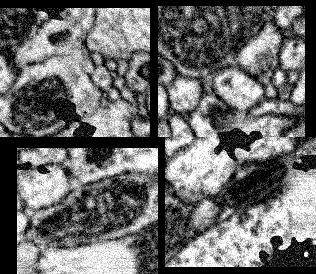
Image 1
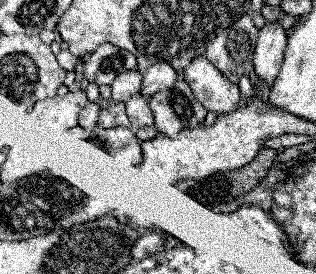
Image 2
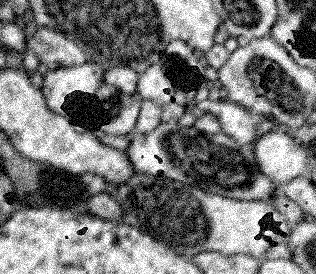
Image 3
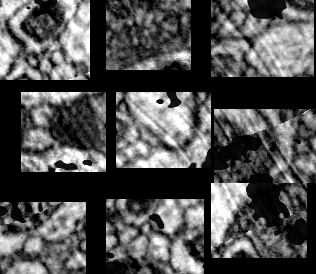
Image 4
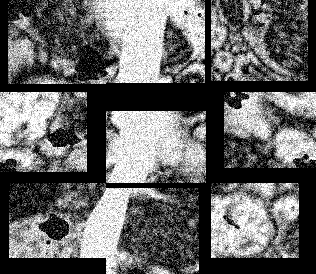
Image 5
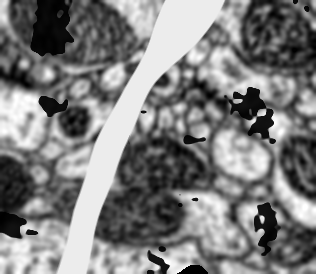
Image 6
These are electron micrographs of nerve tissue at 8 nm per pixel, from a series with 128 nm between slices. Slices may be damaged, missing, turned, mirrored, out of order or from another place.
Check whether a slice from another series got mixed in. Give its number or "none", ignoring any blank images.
none

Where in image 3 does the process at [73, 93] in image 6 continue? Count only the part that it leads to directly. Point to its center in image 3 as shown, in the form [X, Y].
[125, 79]

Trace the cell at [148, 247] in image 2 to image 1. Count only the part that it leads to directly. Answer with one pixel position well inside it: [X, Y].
[205, 211]

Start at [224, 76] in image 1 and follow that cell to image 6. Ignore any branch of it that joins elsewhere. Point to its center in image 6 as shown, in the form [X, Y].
[14, 119]

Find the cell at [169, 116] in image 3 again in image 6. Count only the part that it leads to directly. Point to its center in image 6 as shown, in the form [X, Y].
[164, 118]

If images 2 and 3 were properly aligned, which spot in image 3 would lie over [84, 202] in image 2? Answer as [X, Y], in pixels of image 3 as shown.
[185, 167]

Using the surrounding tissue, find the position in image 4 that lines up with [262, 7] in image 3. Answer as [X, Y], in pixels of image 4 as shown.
[12, 29]

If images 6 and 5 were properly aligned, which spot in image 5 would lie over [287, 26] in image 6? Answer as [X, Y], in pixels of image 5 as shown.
[300, 41]

